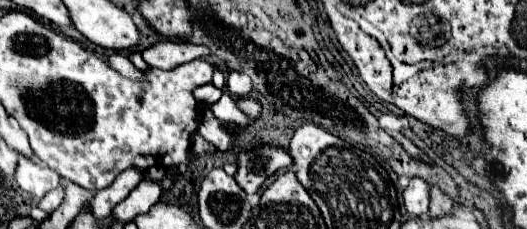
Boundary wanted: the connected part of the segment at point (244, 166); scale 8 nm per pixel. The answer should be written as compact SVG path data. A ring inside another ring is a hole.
M261 147L259 151L245 153L239 157L239 171L235 175L237 185L245 193L257 193L265 179L269 179L279 169L285 169L291 165L291 157L287 151L279 147Z

